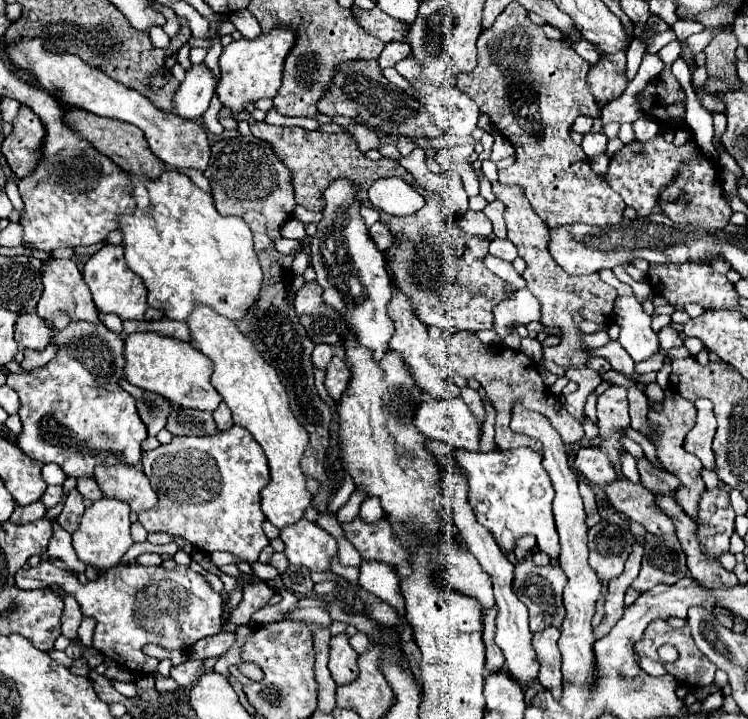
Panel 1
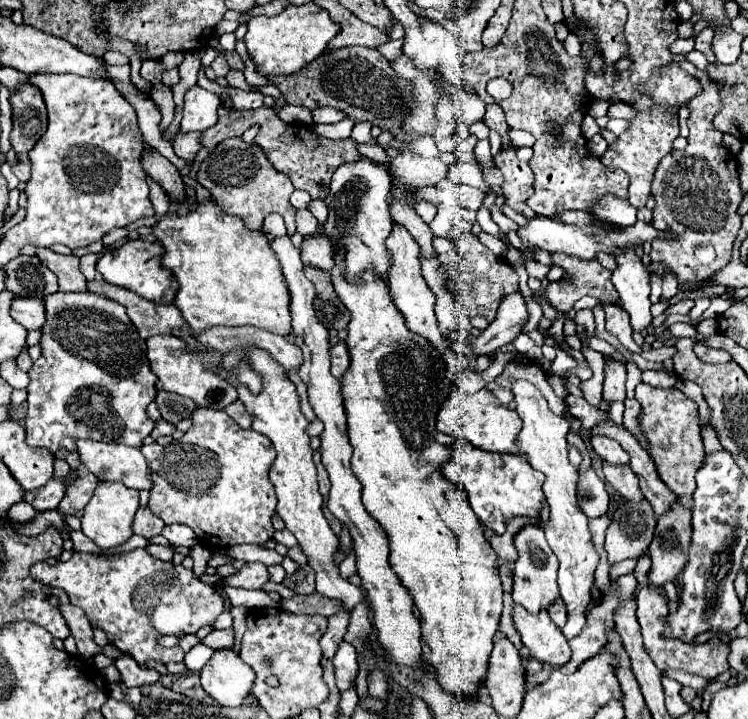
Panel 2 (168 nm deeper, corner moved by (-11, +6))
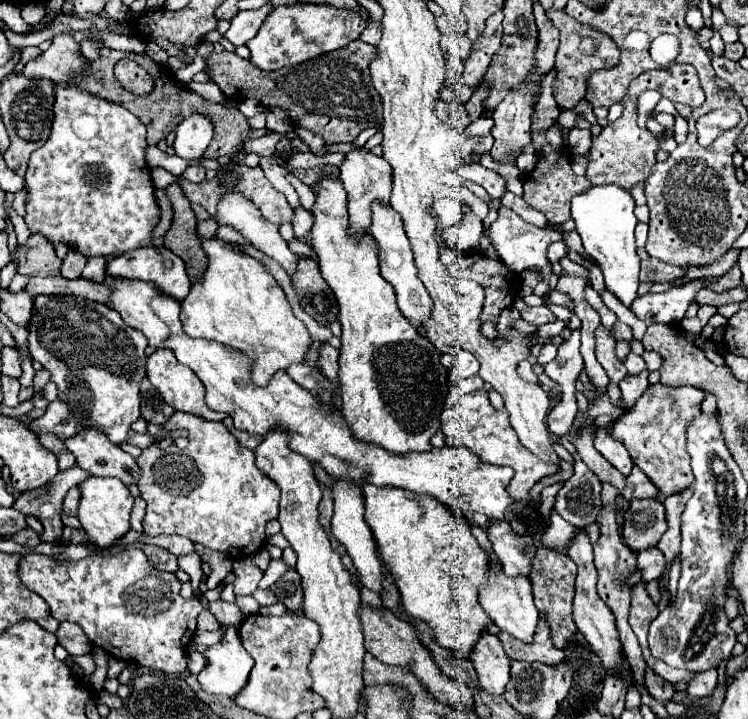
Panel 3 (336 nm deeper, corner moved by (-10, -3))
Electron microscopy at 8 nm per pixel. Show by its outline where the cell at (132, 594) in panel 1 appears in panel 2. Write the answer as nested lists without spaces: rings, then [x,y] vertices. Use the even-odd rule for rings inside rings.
[[[143,548],[117,556],[75,552],[67,562],[37,562],[31,566],[31,578],[53,588],[63,588],[71,604],[81,606],[91,624],[105,630],[109,644],[115,642],[121,652],[131,654],[139,664],[147,664],[149,660],[161,662],[159,636],[195,634],[203,626],[213,626],[225,610],[223,596],[213,586],[203,584],[193,570],[161,562]]]

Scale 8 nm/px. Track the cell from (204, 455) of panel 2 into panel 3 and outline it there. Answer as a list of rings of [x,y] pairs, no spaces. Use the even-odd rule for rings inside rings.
[[[176,411],[164,427],[166,435],[186,429],[188,447],[160,449],[158,443],[152,443],[136,459],[142,473],[138,489],[148,503],[142,521],[144,531],[150,535],[184,535],[232,559],[258,553],[266,545],[266,523],[278,517],[280,489],[256,467],[254,451],[240,447],[224,423],[206,421],[190,413]]]

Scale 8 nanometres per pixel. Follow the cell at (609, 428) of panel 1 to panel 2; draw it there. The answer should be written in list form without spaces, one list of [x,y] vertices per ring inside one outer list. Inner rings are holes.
[[[611,358],[609,366],[605,370],[605,382],[603,382],[603,400],[607,402],[607,406],[611,406],[615,400],[625,400],[627,398],[625,378],[627,378],[625,364]]]

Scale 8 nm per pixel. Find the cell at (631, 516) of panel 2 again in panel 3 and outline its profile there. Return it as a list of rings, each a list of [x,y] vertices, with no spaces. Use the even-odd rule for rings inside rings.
[[[660,497],[634,499],[624,515],[624,543],[632,551],[656,545],[666,531],[666,515]]]

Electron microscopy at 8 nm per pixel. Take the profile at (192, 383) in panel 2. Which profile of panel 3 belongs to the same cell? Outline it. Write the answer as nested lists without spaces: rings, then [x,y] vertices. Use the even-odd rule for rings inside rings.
[[[158,349],[154,351],[150,357],[148,357],[148,363],[146,363],[146,375],[150,379],[150,383],[160,391],[162,399],[174,407],[176,411],[186,411],[186,413],[192,413],[192,415],[198,415],[202,419],[208,419],[208,421],[222,421],[226,415],[224,413],[218,413],[218,411],[212,411],[206,401],[204,401],[204,385],[198,381],[198,377],[194,377],[192,369],[186,369],[186,365],[178,363],[178,359],[174,357],[174,353],[170,353],[170,349]]]

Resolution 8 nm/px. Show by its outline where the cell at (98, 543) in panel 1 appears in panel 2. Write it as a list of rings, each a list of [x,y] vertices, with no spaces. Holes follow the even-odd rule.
[[[99,482],[99,488],[95,490],[93,498],[85,506],[85,514],[81,516],[81,530],[83,534],[93,540],[101,550],[111,550],[121,546],[133,536],[133,516],[139,508],[139,492],[133,488],[127,488],[125,484],[115,482]]]

